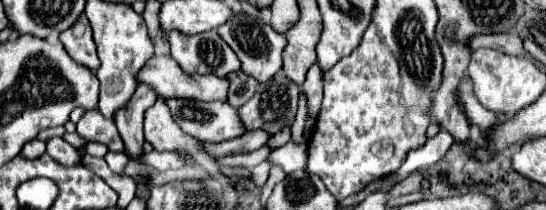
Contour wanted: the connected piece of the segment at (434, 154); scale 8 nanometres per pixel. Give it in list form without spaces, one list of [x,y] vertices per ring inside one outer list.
[[[441,131],[441,135],[435,135],[435,137],[427,139],[427,143],[423,147],[419,147],[419,149],[415,149],[415,151],[411,151],[407,155],[401,169],[397,169],[392,175],[392,180],[400,182],[401,179],[405,179],[409,175],[407,173],[409,169],[415,171],[415,169],[421,169],[421,167],[435,165],[449,151],[451,143],[453,143],[453,139],[451,139],[451,135],[447,131]]]

